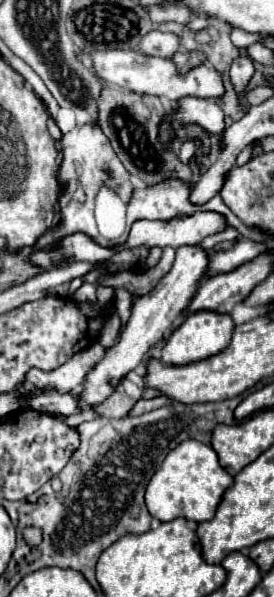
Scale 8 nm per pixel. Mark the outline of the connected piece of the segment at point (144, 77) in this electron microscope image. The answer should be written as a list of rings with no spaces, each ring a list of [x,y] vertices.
[[[90,50],[86,52],[86,62],[92,62],[92,70],[98,78],[102,78],[106,84],[132,90],[138,94],[154,94],[154,96],[166,96],[170,100],[178,100],[182,96],[200,96],[200,98],[218,98],[224,94],[222,76],[212,66],[200,64],[186,74],[178,72],[174,62],[168,58],[150,58],[144,54],[138,54],[136,50]]]

